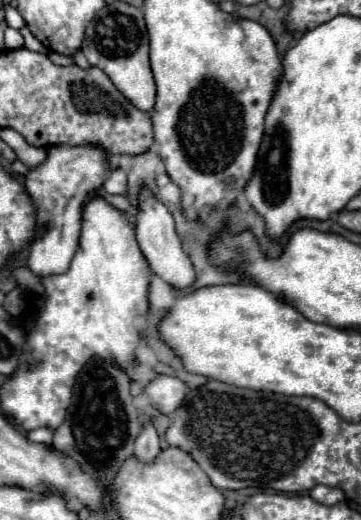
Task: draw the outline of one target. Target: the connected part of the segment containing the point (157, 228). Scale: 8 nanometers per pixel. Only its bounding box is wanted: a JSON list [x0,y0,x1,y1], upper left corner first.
[134,187,194,287]

